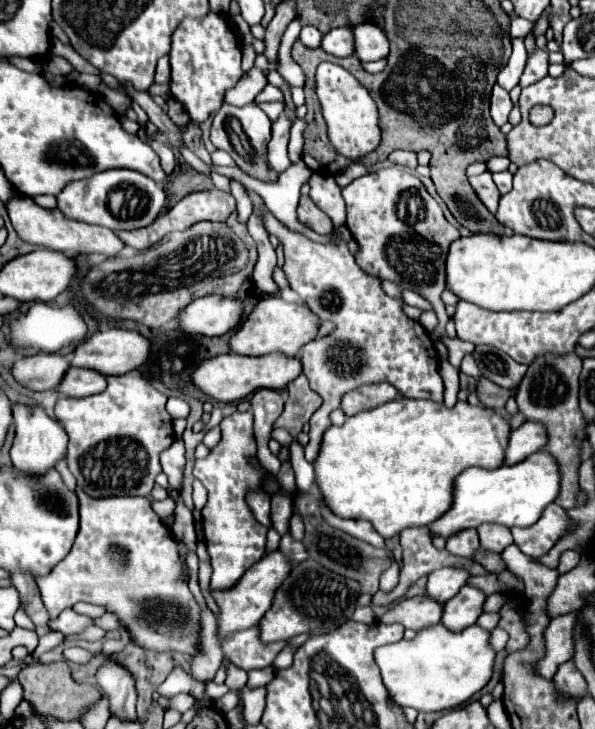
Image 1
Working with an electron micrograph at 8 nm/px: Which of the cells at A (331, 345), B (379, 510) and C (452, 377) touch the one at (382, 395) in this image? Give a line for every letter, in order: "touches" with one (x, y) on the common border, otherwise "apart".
A: touches (367, 384)
B: touches (373, 407)
C: apart

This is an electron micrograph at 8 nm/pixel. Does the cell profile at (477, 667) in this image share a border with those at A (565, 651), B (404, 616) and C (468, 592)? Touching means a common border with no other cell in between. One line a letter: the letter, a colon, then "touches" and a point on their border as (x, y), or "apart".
A: apart
B: touches (428, 625)
C: touches (456, 631)

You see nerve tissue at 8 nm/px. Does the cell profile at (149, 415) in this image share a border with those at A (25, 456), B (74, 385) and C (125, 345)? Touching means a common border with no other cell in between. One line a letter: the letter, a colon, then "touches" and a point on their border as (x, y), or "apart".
A: touches (65, 433)
B: touches (87, 395)
C: touches (124, 373)

